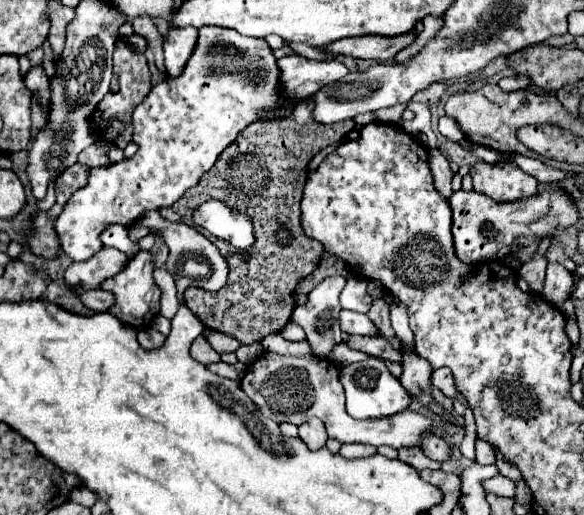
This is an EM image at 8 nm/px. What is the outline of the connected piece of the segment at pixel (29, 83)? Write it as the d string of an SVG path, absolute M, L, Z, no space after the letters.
M42 64L32 66L26 76L24 76L24 84L26 88L30 88L34 94L40 94L42 98L42 108L44 108L44 116L48 116L48 102L50 102L50 78L46 76Z

